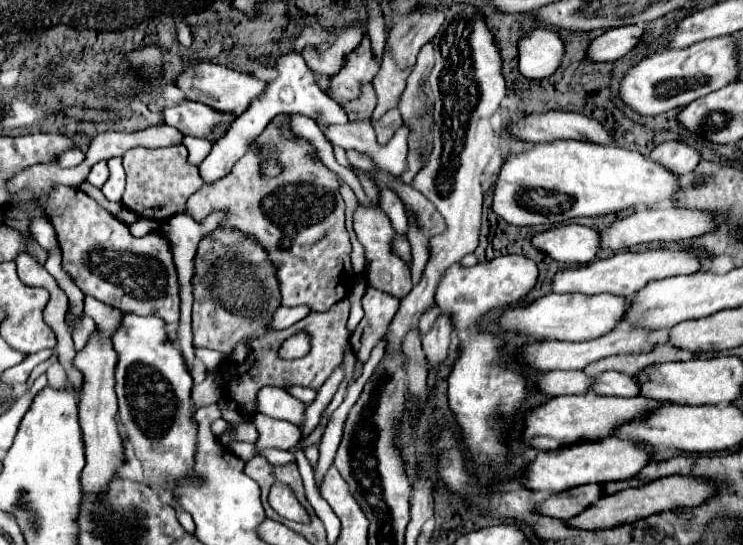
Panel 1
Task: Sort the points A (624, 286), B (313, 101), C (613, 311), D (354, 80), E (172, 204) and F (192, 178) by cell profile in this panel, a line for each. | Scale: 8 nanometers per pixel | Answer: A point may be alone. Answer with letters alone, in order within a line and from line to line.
A
B
C
D
E F

